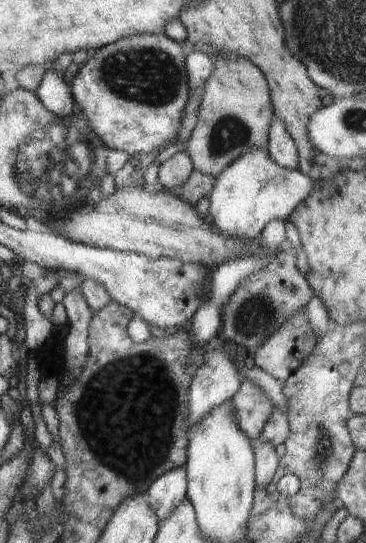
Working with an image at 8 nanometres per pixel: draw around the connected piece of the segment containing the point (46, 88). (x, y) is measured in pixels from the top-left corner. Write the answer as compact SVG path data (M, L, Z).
M53 59L46 64L43 79L35 93L43 107L47 111L55 113L57 117L75 115L77 113L76 103L72 97L72 92L68 89L63 76L53 68L56 61L57 59Z

